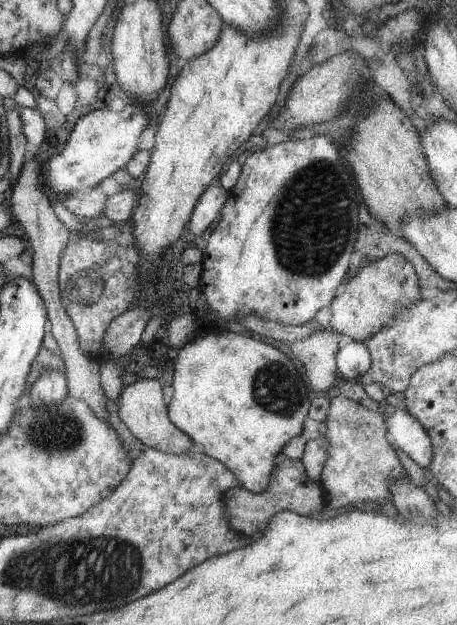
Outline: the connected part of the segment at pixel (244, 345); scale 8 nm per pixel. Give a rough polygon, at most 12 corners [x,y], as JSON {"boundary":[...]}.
{"boundary":[[211,331],[175,356],[166,413],[250,493],[299,435],[287,353]]}

